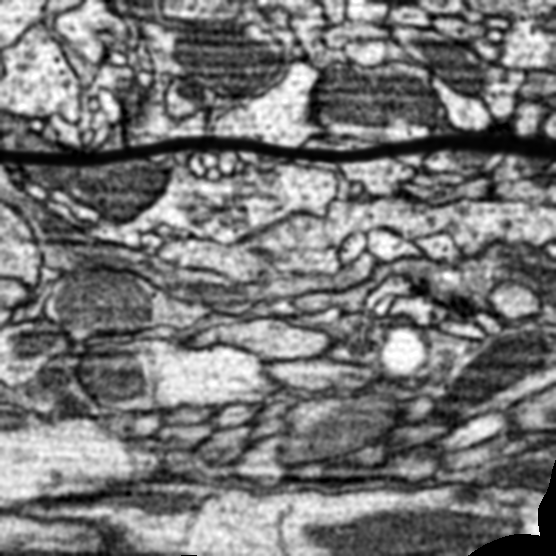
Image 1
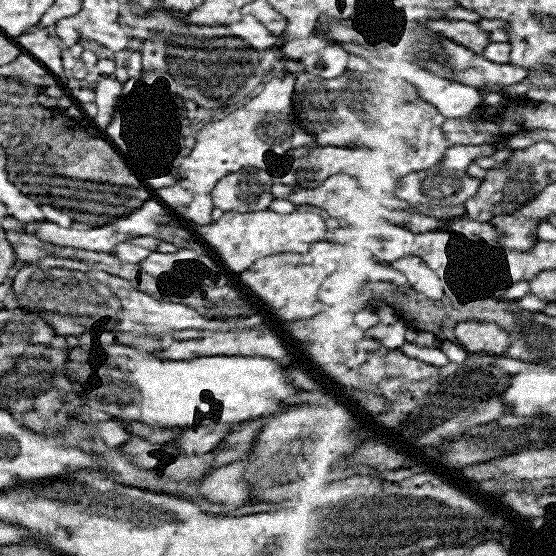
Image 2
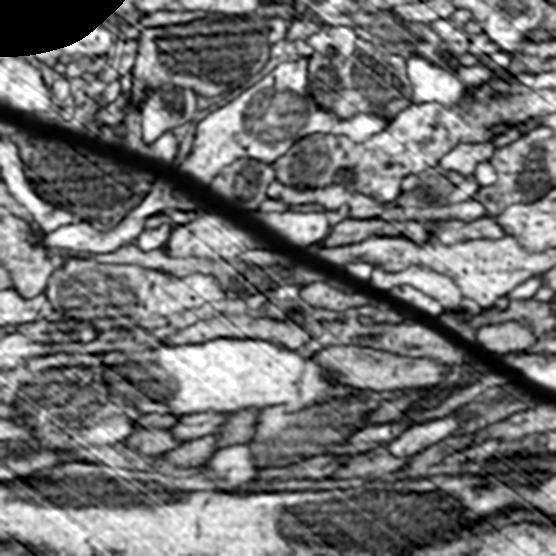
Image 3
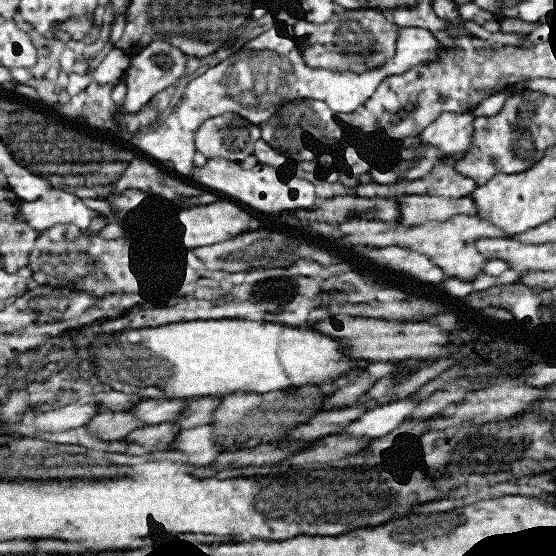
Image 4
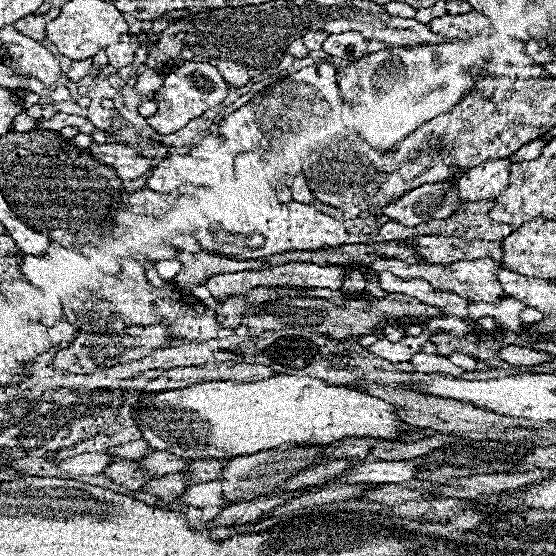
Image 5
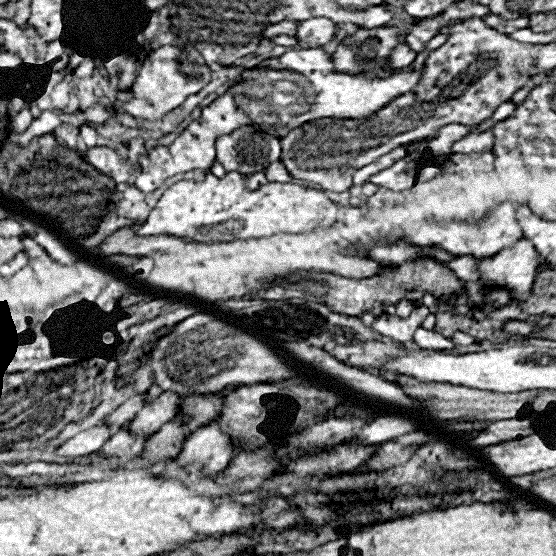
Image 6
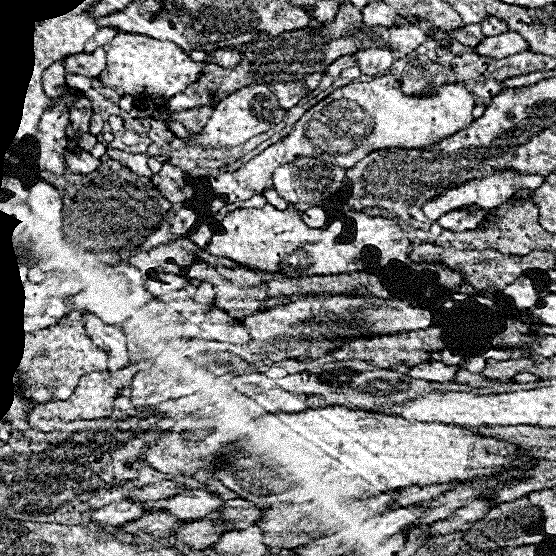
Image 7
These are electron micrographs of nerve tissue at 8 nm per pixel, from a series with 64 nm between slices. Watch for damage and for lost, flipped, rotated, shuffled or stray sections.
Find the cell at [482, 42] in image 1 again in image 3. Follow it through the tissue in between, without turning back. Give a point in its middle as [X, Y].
[479, 45]

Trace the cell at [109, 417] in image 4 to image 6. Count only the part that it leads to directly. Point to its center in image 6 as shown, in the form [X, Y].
[122, 446]

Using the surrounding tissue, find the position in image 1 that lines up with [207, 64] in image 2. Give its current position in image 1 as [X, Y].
[225, 51]

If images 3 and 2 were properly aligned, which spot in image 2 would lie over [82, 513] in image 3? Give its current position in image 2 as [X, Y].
[64, 518]

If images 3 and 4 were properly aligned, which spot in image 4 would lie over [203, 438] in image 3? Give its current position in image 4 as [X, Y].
[182, 414]

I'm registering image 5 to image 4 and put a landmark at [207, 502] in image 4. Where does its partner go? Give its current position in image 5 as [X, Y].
[227, 548]

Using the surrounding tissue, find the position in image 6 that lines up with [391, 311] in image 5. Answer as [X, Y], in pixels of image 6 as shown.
[403, 277]

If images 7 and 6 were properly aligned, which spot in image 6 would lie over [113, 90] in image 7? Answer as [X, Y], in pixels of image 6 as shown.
[38, 41]

